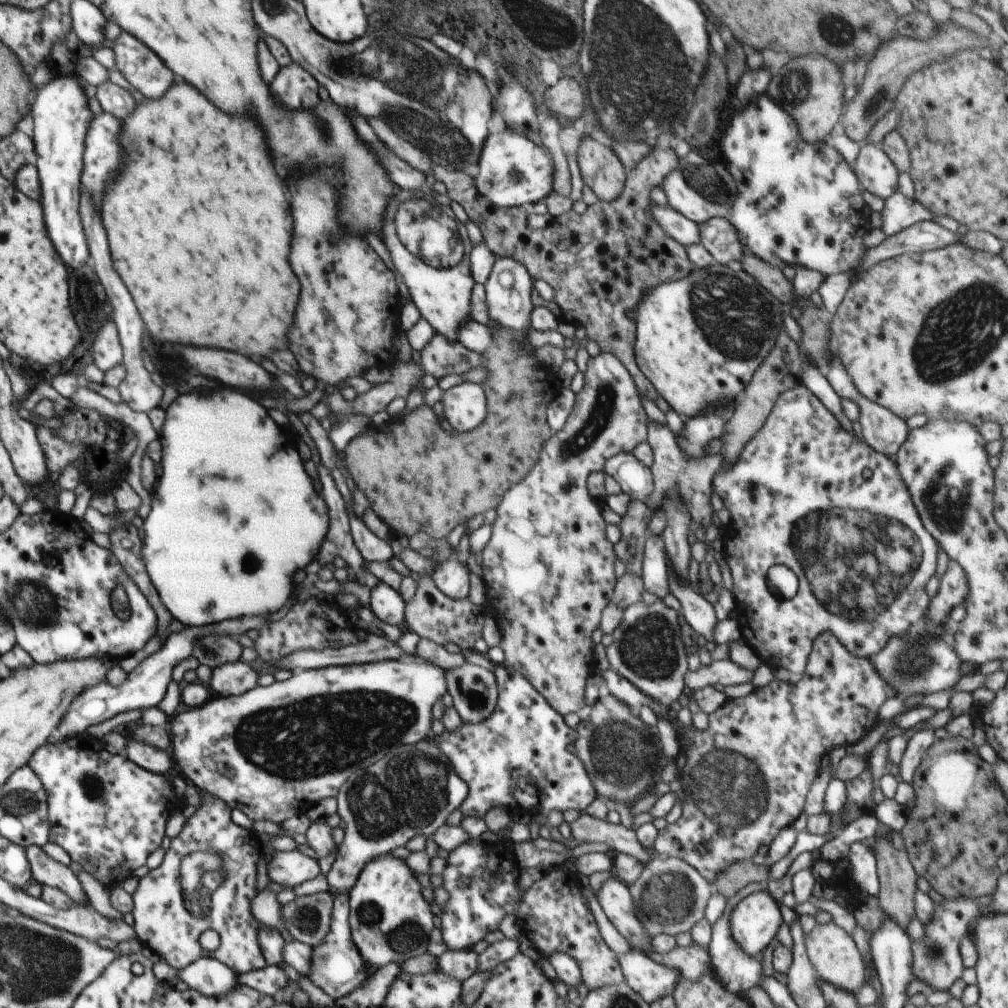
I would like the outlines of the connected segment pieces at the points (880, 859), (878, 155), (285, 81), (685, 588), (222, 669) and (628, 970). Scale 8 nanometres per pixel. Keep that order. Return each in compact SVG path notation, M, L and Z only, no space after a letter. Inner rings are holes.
M893 830L886 837L880 837L878 834L872 838L876 840L877 848L872 849L877 860L877 875L879 876L879 905L883 908L885 914L902 930L906 931L908 922L912 918L917 917L915 911L915 894L917 893L917 885L919 875L915 871L911 860L909 859L903 838L899 832Z
M862 144L853 170L862 189L882 200L898 192L900 172L878 145Z
M292 61L284 66L272 80L272 92L280 104L294 110L312 110L321 100L318 97L319 82L301 64Z
M669 564L670 594L674 595L679 606L683 608L684 620L697 632L704 636L706 642L714 642L715 628L719 623L714 613L713 600L694 592L688 582L682 581L671 572Z
M236 661L212 669L210 686L220 697L241 695L259 685L260 674L250 663Z
M633 949L627 954L618 954L625 982L649 1005L673 994L682 978L680 970L656 963L646 953Z

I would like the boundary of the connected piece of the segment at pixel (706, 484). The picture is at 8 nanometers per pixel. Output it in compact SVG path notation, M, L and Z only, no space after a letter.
M649 420L647 426L647 442L653 450L653 463L650 468L653 474L653 489L647 496L646 504L651 510L657 511L663 504L663 499L669 491L675 491L688 508L694 526L707 529L712 524L714 508L710 503L713 492L713 480L715 474L723 466L723 456L718 453L714 456L701 456L698 458L687 457L679 448L677 438L670 429L664 425Z

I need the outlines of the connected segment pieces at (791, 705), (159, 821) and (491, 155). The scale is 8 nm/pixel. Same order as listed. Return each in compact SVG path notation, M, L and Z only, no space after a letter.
M820 633L814 639L813 647L807 660L807 667L800 681L796 682L796 684L791 684L774 679L766 685L758 686L747 696L728 698L721 708L709 714L710 726L708 726L707 730L701 731L695 728L693 733L688 733L691 736L691 744L687 749L682 750L682 753L687 758L687 768L685 767L677 778L677 784L686 788L686 803L682 805L682 816L676 822L668 823L664 829L659 830L653 846L654 855L679 858L693 866L711 883L716 881L719 875L731 866L731 863L746 862L746 859L754 858L754 855L759 853L758 849L761 846L770 846L776 835L783 828L792 825L798 816L802 814L806 794L808 794L815 776L818 776L821 771L823 756L836 748L836 746L847 747L864 738L879 723L878 710L880 710L880 706L888 698L894 698L895 696L898 697L897 690L891 684L883 681L882 675L875 669L874 665L871 665L869 658L855 657L846 650L846 647L832 633Z
M86 731L69 739L62 738L55 744L46 743L33 754L28 764L40 777L47 792L47 813L51 822L49 840L64 848L72 861L80 863L83 870L92 874L106 888L120 886L126 878L134 876L134 872L146 864L150 852L162 844L164 824L176 808L176 796L164 776L160 780L160 774L138 766L126 755L111 754L103 740Z
M507 128L504 132L488 135L478 166L480 172L473 178L478 192L504 208L544 201L554 191L555 166L549 152L540 143L512 129Z

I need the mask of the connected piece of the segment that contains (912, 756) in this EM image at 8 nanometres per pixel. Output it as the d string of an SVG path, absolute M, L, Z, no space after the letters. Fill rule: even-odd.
M924 729L910 738L906 750L900 762L898 779L911 784L915 777L915 772L921 766L922 759L925 757L927 750L937 740L934 730Z

